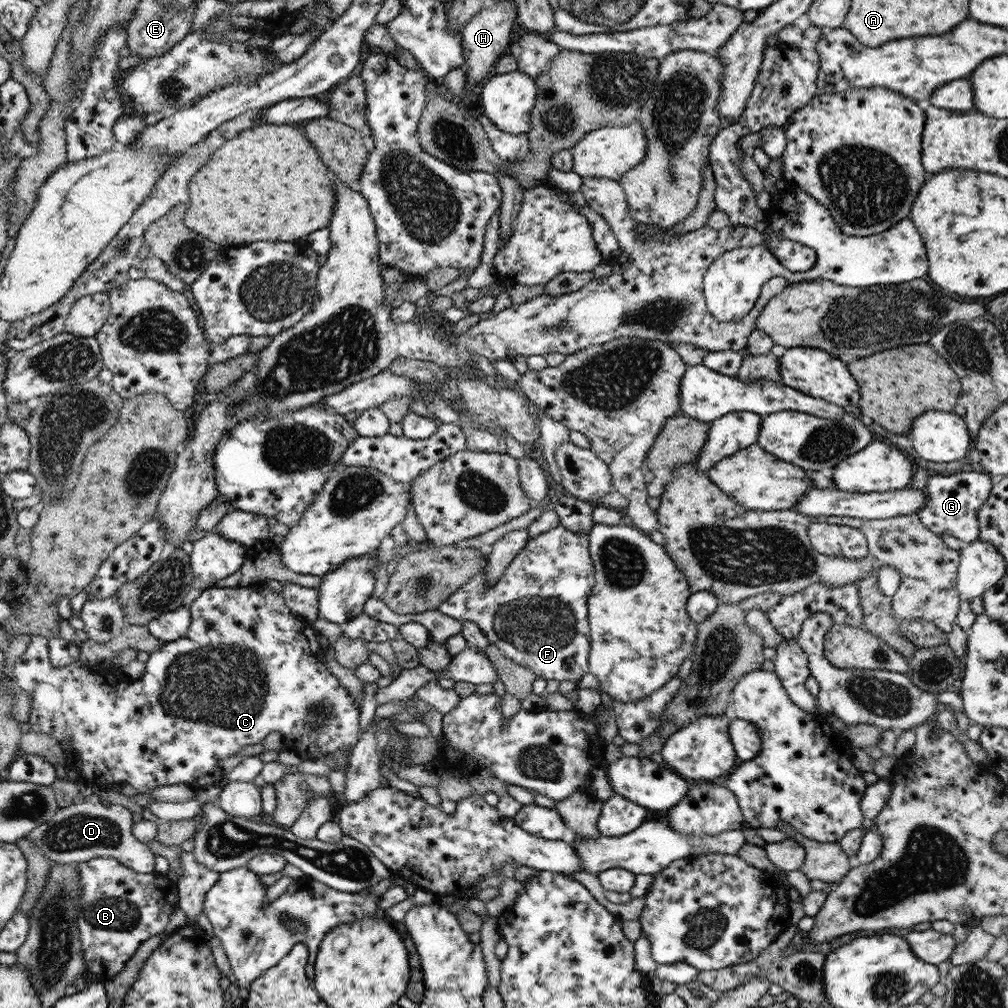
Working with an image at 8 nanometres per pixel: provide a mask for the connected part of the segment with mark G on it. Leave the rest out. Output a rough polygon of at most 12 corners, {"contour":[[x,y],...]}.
{"contour":[[972,470],[930,474],[928,530],[966,544],[980,534],[978,514],[995,479]]}

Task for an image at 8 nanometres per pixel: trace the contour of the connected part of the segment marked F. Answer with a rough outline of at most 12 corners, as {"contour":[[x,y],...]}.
{"contour":[[587,534],[531,538],[437,606],[536,678],[589,672]]}

